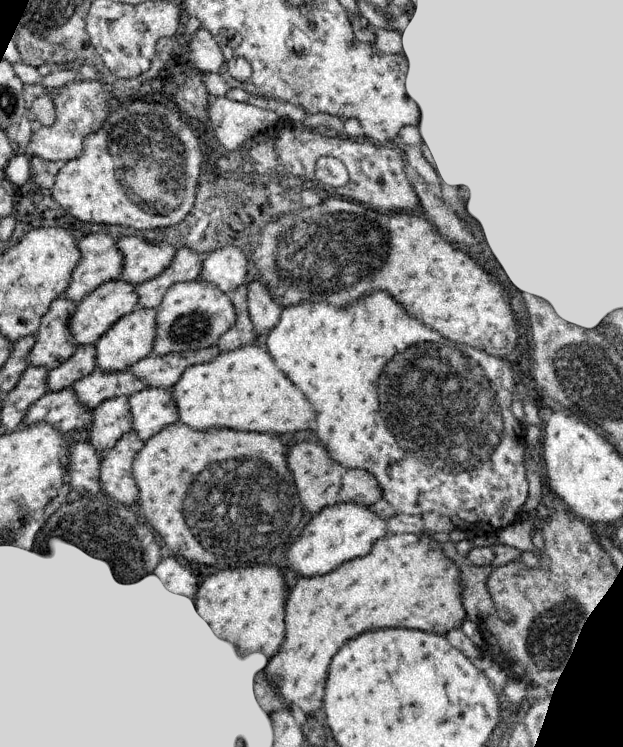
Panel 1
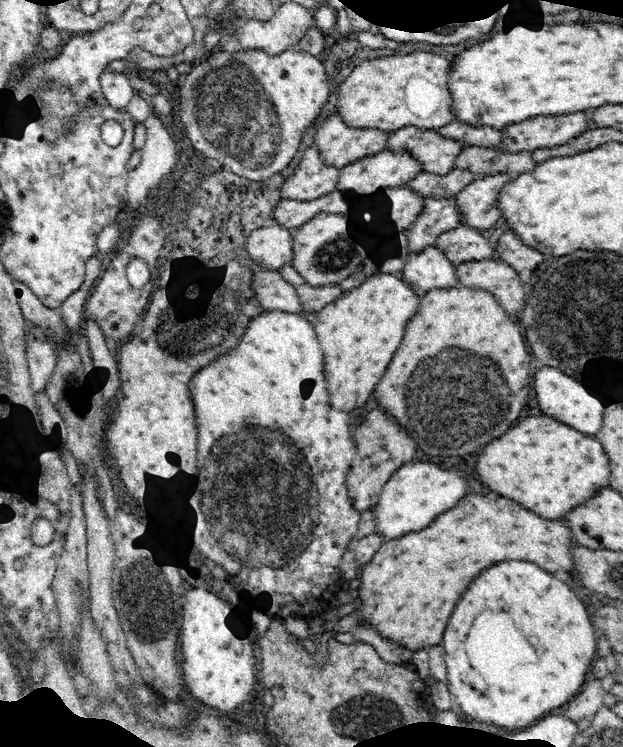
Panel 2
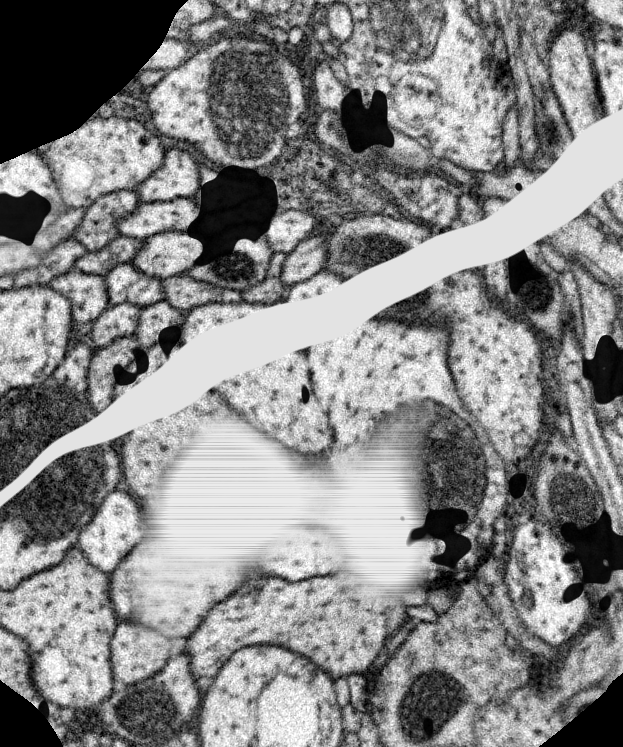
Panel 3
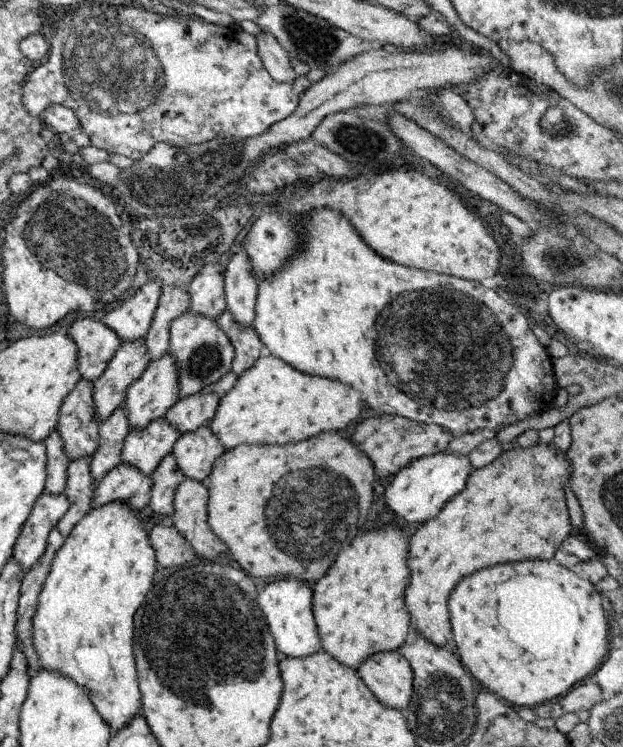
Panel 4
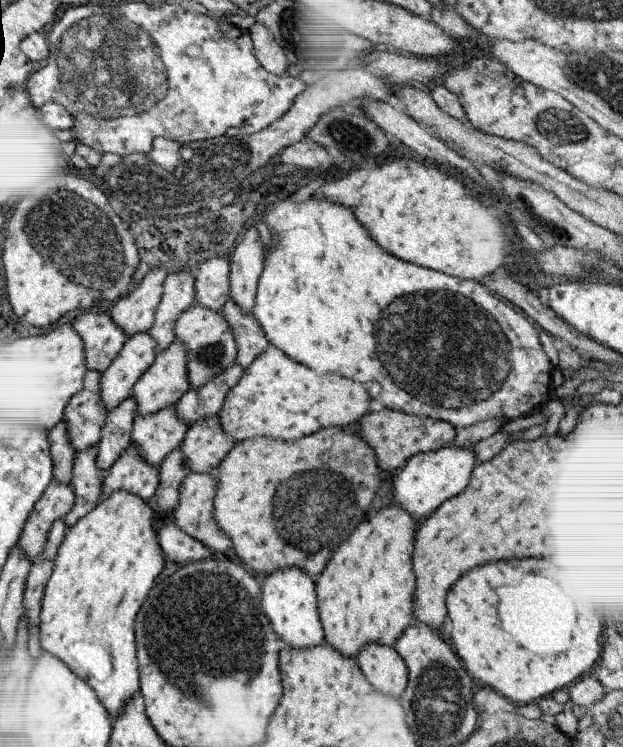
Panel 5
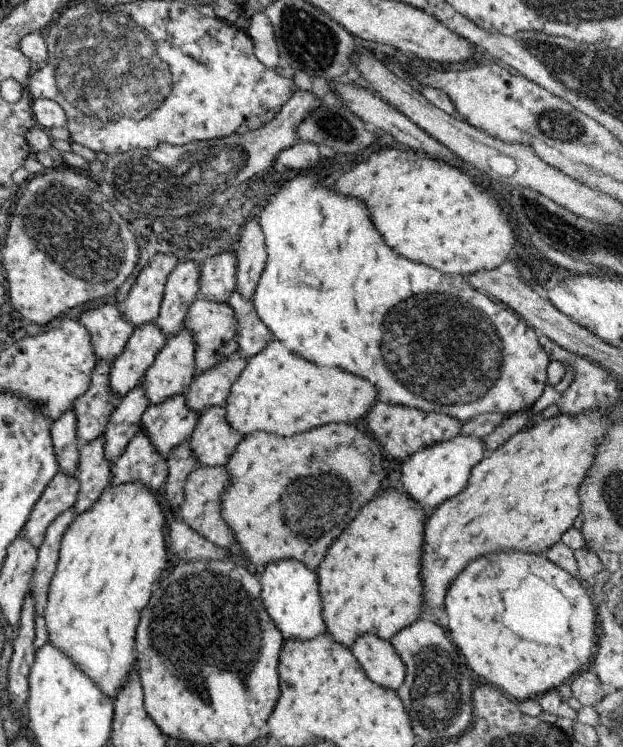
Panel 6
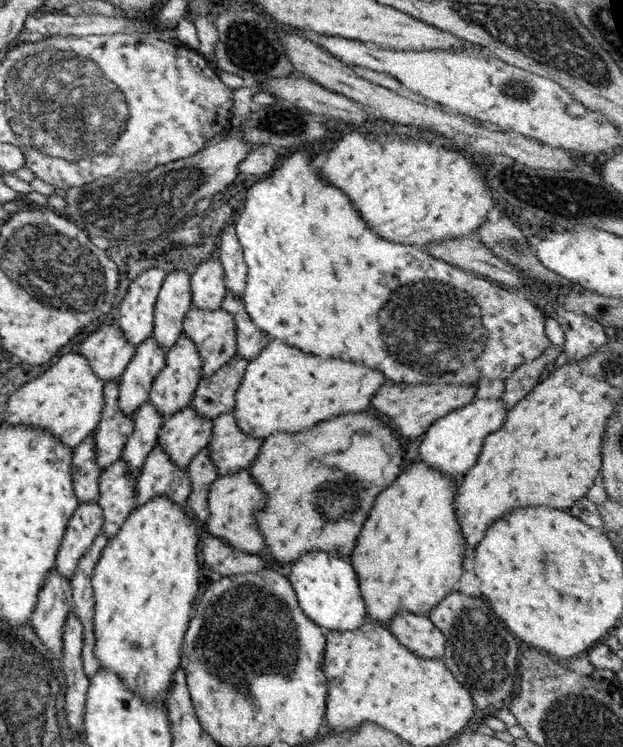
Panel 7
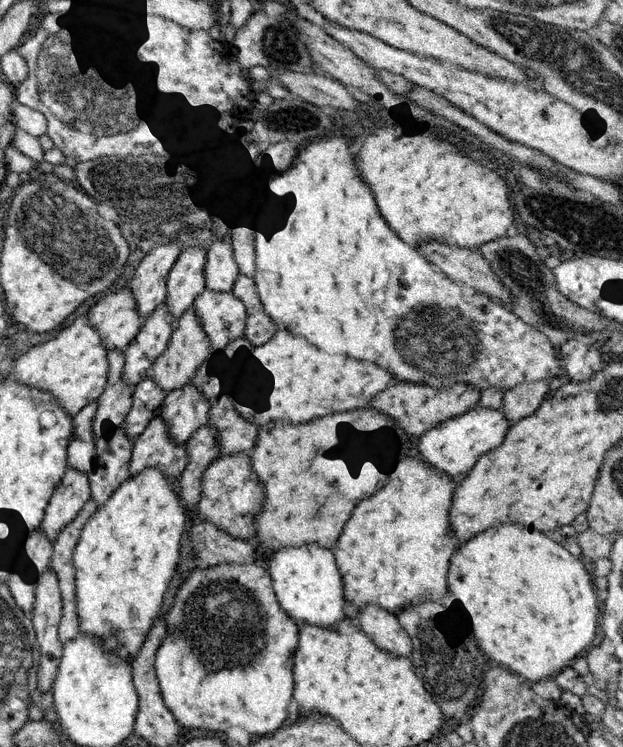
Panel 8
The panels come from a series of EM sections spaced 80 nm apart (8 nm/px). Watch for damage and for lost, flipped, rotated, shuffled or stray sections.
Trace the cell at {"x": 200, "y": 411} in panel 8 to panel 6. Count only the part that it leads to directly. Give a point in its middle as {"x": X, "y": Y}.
{"x": 167, "y": 424}

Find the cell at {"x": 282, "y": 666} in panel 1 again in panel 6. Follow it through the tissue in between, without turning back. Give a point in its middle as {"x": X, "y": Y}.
{"x": 525, "y": 496}

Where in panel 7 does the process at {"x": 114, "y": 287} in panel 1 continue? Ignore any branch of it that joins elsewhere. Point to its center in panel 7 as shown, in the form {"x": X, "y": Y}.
{"x": 148, "y": 358}

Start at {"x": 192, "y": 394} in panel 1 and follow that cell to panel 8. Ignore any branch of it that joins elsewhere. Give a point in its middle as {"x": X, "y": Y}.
{"x": 285, "y": 380}

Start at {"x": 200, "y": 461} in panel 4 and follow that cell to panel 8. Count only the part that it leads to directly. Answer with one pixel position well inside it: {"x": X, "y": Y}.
{"x": 235, "y": 435}

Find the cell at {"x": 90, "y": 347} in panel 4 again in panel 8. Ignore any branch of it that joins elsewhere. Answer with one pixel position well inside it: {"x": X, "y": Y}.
{"x": 115, "y": 317}

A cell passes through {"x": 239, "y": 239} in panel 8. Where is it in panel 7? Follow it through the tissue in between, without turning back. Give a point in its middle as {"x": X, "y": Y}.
{"x": 231, "y": 255}

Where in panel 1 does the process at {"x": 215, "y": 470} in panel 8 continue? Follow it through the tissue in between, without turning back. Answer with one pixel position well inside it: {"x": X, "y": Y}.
{"x": 115, "y": 473}

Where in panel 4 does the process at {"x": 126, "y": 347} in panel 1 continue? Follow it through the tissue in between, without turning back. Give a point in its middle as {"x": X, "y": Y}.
{"x": 156, "y": 389}

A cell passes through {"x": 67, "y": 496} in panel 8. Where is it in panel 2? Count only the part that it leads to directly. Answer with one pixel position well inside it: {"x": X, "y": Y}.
{"x": 535, "y": 133}

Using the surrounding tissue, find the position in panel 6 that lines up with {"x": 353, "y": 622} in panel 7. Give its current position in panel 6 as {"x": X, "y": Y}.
{"x": 312, "y": 625}

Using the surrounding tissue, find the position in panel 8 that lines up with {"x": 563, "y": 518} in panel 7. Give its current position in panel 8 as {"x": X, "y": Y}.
{"x": 546, "y": 544}

